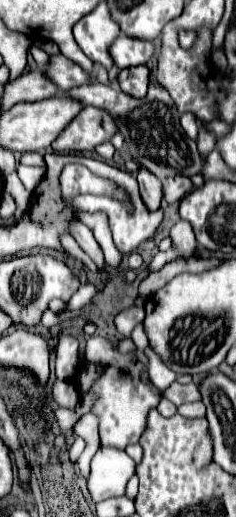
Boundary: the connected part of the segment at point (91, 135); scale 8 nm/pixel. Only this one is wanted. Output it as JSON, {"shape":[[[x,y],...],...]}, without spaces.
{"shape":[[[86,106],[80,110],[78,118],[62,130],[62,134],[52,142],[54,152],[84,152],[84,150],[94,150],[98,144],[108,142],[112,134],[118,132],[114,126],[114,120],[110,114],[106,114],[100,108]]]}

